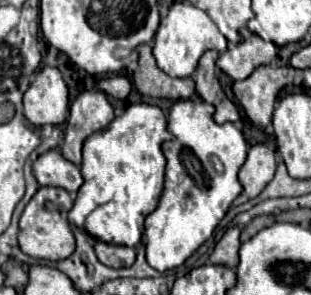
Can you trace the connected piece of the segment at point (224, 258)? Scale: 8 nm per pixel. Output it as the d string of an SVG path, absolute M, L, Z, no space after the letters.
M230 227L224 237L218 241L214 253L210 255L210 261L214 265L226 265L230 269L234 269L238 265L238 251L240 251L240 229L238 227Z

